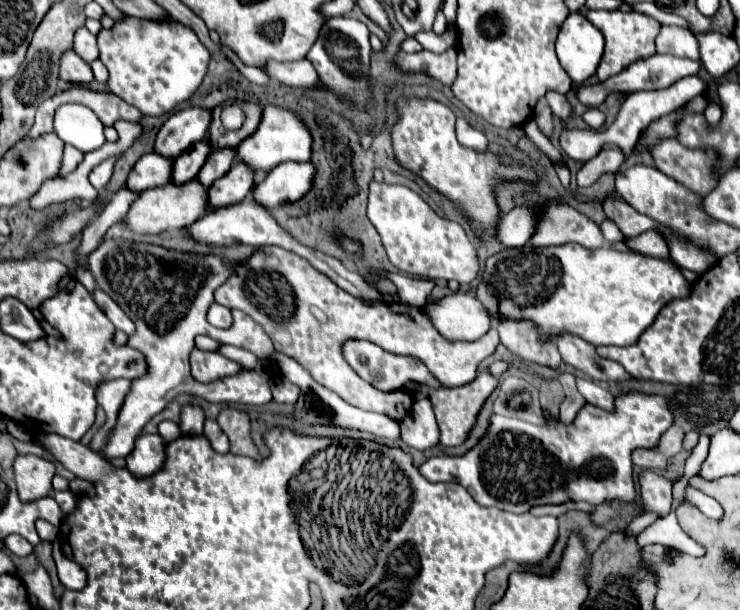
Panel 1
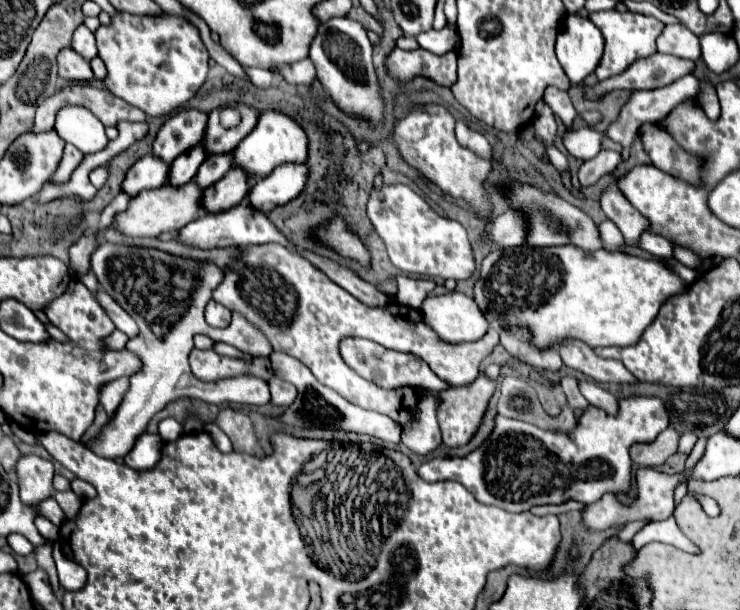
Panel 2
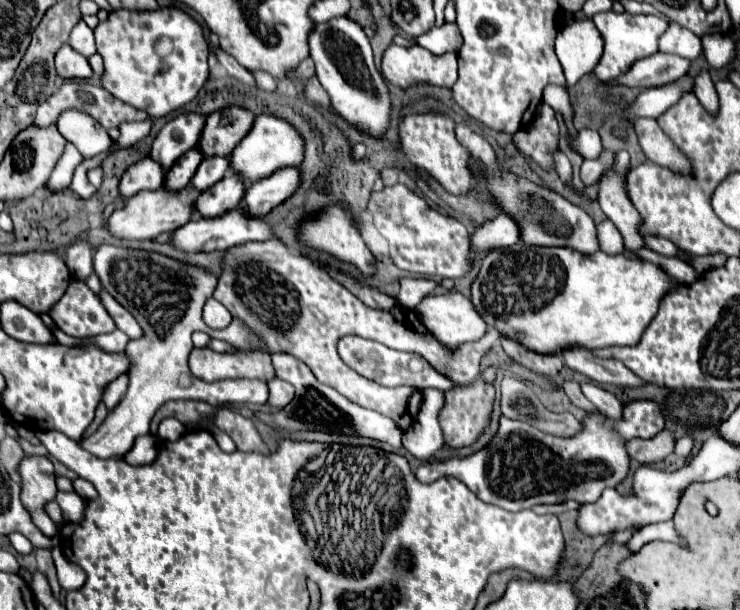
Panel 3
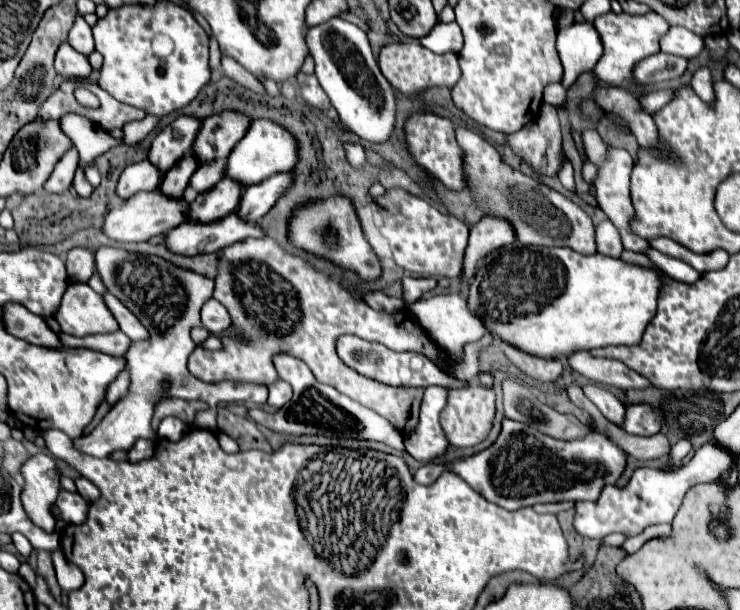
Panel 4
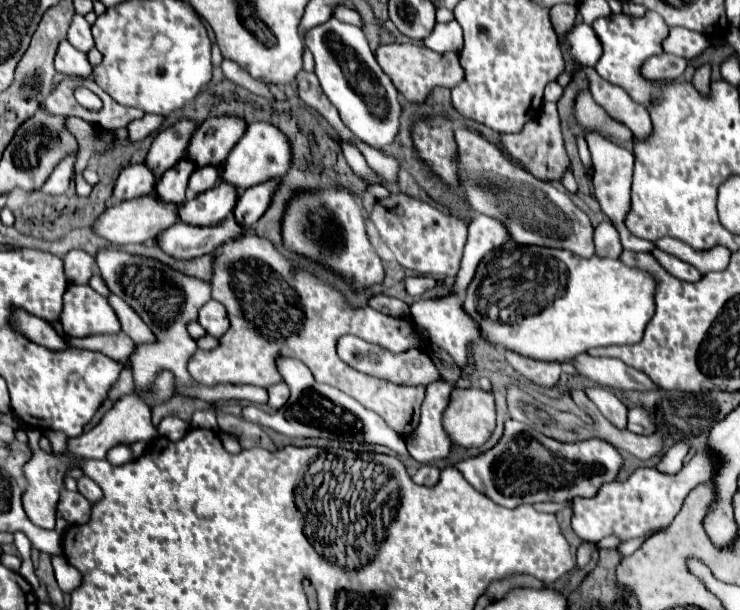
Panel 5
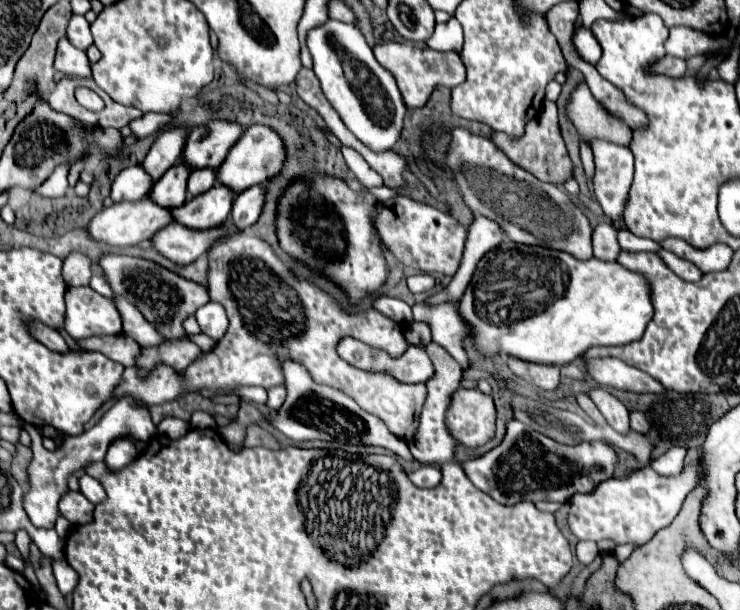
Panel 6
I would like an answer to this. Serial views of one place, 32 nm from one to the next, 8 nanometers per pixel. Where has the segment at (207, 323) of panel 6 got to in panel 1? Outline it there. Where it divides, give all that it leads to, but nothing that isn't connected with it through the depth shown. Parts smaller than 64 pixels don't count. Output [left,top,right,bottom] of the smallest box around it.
[208,304,232,328]

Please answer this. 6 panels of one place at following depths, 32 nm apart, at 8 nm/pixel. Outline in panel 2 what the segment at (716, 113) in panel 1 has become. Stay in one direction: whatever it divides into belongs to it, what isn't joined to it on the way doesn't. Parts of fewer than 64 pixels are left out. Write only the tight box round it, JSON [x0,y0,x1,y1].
[697,80,720,121]

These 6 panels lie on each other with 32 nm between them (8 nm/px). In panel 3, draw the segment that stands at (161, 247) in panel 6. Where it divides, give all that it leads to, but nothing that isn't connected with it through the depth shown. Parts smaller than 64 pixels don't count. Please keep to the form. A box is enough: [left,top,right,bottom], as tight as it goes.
[170,208,274,252]

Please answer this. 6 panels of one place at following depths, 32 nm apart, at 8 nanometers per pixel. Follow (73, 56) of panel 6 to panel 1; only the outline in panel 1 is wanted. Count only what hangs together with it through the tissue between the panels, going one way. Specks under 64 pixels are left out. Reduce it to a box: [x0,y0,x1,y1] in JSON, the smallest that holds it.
[60,50,94,84]

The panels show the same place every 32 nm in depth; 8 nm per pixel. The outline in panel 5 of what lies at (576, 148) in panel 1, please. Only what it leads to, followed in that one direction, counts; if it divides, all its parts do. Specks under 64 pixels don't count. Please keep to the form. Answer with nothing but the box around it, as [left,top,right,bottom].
[586,134,650,252]

